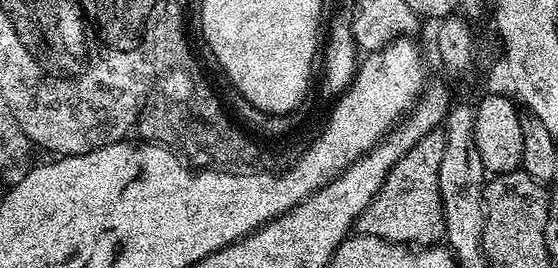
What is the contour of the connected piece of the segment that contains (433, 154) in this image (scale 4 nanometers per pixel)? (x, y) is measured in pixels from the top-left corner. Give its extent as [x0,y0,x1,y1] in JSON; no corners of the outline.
[354,129,446,248]

